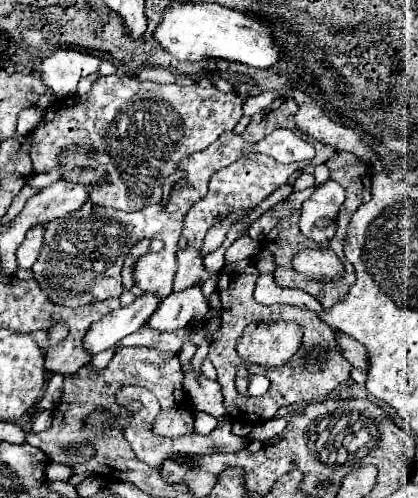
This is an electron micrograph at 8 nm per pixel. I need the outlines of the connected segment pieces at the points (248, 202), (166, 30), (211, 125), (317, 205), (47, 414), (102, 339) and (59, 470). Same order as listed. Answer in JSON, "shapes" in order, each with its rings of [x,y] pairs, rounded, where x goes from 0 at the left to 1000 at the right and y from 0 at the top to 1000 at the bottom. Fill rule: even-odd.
{"shapes":[[[[727,273],[737,277],[751,297],[756,297],[756,313],[739,323],[699,329],[670,329],[660,325],[656,317],[646,313],[632,313],[632,309],[598,309],[593,317],[579,317],[574,325],[560,325],[555,333],[536,337],[536,341],[522,341],[512,353],[507,353],[507,365],[502,365],[502,382],[498,390],[469,406],[455,426],[440,434],[440,454],[435,454],[435,474],[445,478],[445,498],[431,498],[426,502],[426,546],[421,546],[421,558],[416,558],[416,582],[440,582],[450,578],[464,558],[498,558],[502,546],[493,542],[488,534],[488,514],[483,514],[483,484],[488,482],[495,460],[512,454],[524,438],[541,438],[550,426],[560,422],[574,422],[574,418],[608,418],[617,414],[636,394],[646,394],[660,378],[679,373],[689,353],[722,333],[746,331],[761,333],[770,325],[780,325],[804,301],[794,293],[775,293],[770,285],[742,277],[742,273]]],[[[498,4],[402,8],[392,16],[388,44],[368,60],[368,80],[392,104],[416,112],[421,120],[450,120],[450,124],[469,124],[493,112],[507,112],[507,116],[579,124],[608,137],[641,137],[665,120],[665,92],[656,88],[646,60],[636,52],[593,36],[579,24]]],[[[239,153],[225,169],[225,177],[201,189],[201,193],[163,193],[158,205],[153,197],[139,197],[110,225],[96,249],[81,257],[81,277],[77,277],[77,297],[72,297],[72,317],[81,325],[81,341],[115,345],[120,337],[134,333],[134,309],[144,309],[158,293],[182,289],[182,293],[220,293],[234,301],[230,321],[206,321],[201,313],[191,321],[158,321],[158,341],[153,357],[187,357],[187,365],[201,369],[230,369],[239,353],[230,353],[230,333],[249,333],[244,349],[258,345],[263,365],[234,373],[220,382],[220,406],[239,414],[263,414],[278,422],[297,426],[325,426],[340,414],[354,410],[383,410],[392,398],[392,369],[397,361],[426,345],[421,333],[431,321],[459,313],[464,305],[478,305],[498,297],[531,265],[555,261],[569,241],[579,237],[579,197],[560,185],[526,185],[512,173],[488,173],[488,169],[373,169],[373,165],[335,165],[321,153]]],[[[780,361],[718,418],[718,466],[732,478],[751,478],[761,490],[780,490],[799,478],[799,458],[756,458],[761,438],[804,438],[813,412],[825,402],[825,382],[799,361]]],[[[100,823],[100,827],[86,835],[86,843],[81,843],[81,851],[77,851],[77,863],[81,863],[81,867],[100,867],[100,863],[110,863],[110,859],[124,855],[124,843],[129,843],[124,823]]],[[[318,574],[311,586],[330,594],[311,614],[292,614],[287,622],[273,622],[258,635],[249,635],[239,647],[220,651],[201,679],[201,699],[211,707],[234,711],[244,703],[258,703],[297,675],[325,667],[354,647],[354,639],[378,622],[388,606],[378,590],[342,586],[328,574]],[[335,590],[340,594],[333,594]]],[[[120,932],[110,940],[110,960],[120,968],[134,968],[134,964],[167,964],[177,952],[177,936],[167,932]]]]}

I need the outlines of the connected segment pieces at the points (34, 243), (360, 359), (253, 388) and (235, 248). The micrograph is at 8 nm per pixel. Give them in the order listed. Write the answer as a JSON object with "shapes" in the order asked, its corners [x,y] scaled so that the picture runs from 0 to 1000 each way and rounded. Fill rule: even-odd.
{"shapes":[[[[91,450],[91,454],[81,454],[62,466],[62,478],[57,478],[57,486],[48,490],[48,498],[38,506],[48,538],[62,542],[86,526],[96,502],[105,494],[105,466],[110,466],[110,458],[100,450]]],[[[809,671],[809,679],[813,679],[818,707],[842,727],[842,735],[876,747],[880,743],[880,703],[876,703],[876,695],[861,691],[861,687],[852,687],[833,671]]],[[[632,753],[596,755],[593,787],[598,795],[624,795],[644,779],[646,765]]],[[[589,462],[589,466],[579,466],[579,470],[545,494],[536,518],[541,518],[541,526],[569,526],[569,522],[579,522],[579,518],[608,518],[608,514],[617,514],[622,502],[627,502],[627,498],[622,498],[622,486],[617,486],[617,482],[603,482],[598,470],[593,470],[593,462]]]]}

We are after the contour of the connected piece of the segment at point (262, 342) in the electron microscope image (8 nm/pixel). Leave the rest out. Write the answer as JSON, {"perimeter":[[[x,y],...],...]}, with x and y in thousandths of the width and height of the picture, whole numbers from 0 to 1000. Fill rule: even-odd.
{"perimeter":[[[703,647],[603,651],[574,679],[574,711],[589,727],[665,739],[718,699],[722,663]]]}

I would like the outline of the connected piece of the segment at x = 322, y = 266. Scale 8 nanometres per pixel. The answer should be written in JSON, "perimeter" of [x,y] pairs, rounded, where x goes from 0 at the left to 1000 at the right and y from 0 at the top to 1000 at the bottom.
{"perimeter":[[[737,498],[727,506],[713,506],[699,530],[718,550],[770,566],[799,566],[823,550],[823,534],[794,502]]]}

